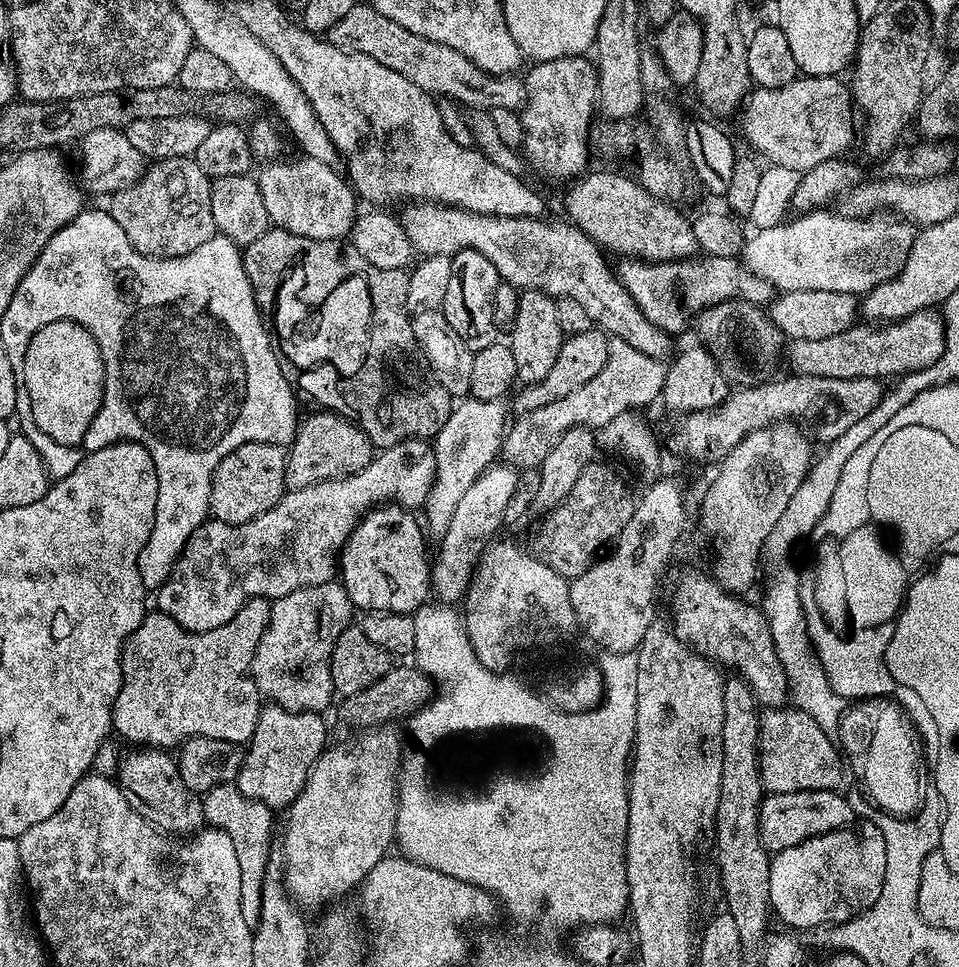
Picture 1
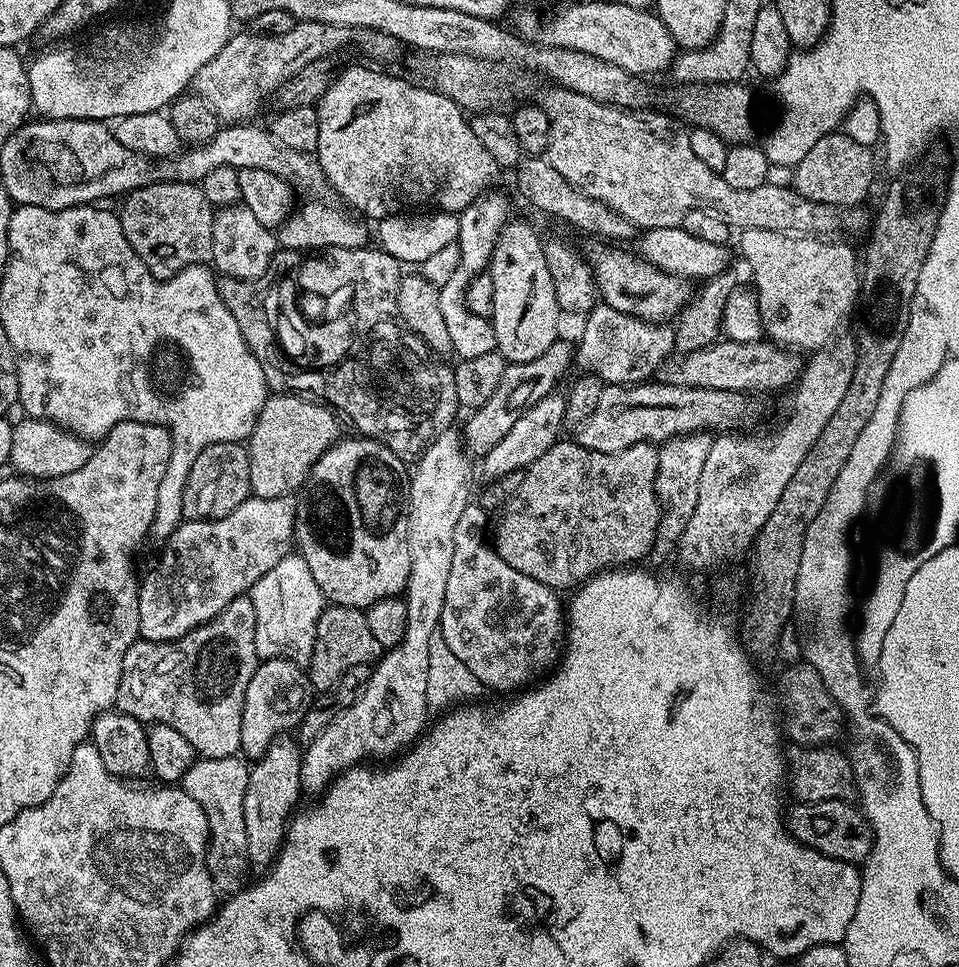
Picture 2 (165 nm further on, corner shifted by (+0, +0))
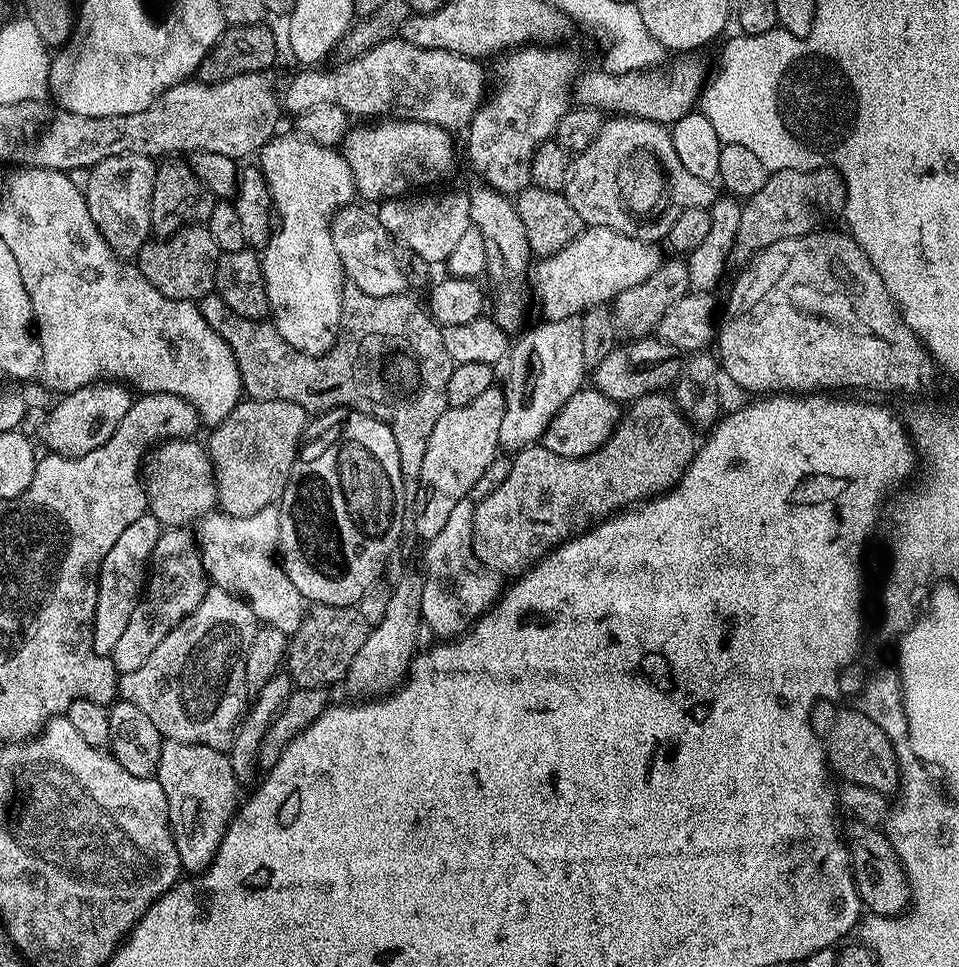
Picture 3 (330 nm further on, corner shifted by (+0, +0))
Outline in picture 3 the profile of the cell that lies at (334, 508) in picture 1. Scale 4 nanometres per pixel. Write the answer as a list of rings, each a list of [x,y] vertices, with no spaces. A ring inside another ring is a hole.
[[[169,528],[162,532],[154,546],[148,572],[142,599],[110,655],[112,664],[121,675],[138,670],[158,648],[159,642],[166,638],[166,634],[196,610],[210,590],[195,535],[186,528]]]

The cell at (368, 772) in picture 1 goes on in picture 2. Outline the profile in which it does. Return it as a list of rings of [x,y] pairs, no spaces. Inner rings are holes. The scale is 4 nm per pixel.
[[[456,430],[443,432],[418,458],[408,486],[406,538],[410,550],[410,578],[406,589],[406,634],[398,646],[387,649],[376,661],[360,697],[349,708],[341,708],[330,726],[303,749],[300,786],[305,793],[323,793],[344,769],[357,767],[367,761],[364,760],[367,756],[373,756],[376,762],[399,757],[420,739],[429,723],[426,682],[430,640],[438,632],[442,602],[446,602],[446,582],[450,562],[454,559],[454,530],[462,510],[470,503],[468,483],[472,480],[472,468],[468,460],[469,453],[462,443],[461,433]]]

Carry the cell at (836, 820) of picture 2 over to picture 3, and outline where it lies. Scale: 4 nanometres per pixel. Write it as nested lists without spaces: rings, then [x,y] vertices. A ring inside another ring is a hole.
[[[853,819],[851,823],[852,825],[846,828],[846,843],[848,853],[852,859],[852,877],[860,895],[860,903],[873,916],[895,916],[903,909],[900,908],[903,904],[905,907],[906,897],[909,895],[908,879],[903,866],[900,865],[898,854],[888,840],[887,835],[880,828],[871,828],[857,819]]]

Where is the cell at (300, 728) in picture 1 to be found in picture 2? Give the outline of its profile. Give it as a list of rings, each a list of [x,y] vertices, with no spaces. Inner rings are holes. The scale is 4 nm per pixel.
[[[279,658],[260,660],[250,678],[250,686],[246,686],[246,698],[242,702],[240,752],[248,758],[264,756],[274,738],[295,729],[309,710],[308,692],[308,673],[301,665]]]

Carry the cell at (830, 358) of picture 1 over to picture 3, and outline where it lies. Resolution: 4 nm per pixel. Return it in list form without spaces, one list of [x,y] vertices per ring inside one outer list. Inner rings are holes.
[[[636,338],[631,342],[621,343],[613,348],[610,354],[606,354],[606,358],[602,358],[602,362],[598,362],[598,366],[591,369],[590,380],[596,389],[602,394],[606,394],[606,398],[617,402],[631,402],[651,392],[664,392],[671,389],[680,376],[681,357],[672,355],[676,355],[672,345],[665,344],[659,338]]]

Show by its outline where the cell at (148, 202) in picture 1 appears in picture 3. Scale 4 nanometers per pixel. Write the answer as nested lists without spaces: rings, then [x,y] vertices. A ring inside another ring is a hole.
[[[189,226],[167,238],[156,238],[140,247],[138,267],[140,273],[150,281],[167,300],[200,301],[204,296],[213,295],[216,287],[216,267],[222,253],[220,247],[210,238],[207,227]]]

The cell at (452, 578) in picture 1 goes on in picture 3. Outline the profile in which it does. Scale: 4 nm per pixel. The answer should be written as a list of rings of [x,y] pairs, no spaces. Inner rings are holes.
[[[579,319],[571,320],[544,320],[532,329],[521,331],[518,339],[510,348],[507,357],[508,381],[502,384],[506,398],[506,414],[502,414],[502,430],[500,442],[505,449],[519,450],[535,445],[541,439],[561,406],[568,401],[585,383],[586,369],[582,358],[582,326]]]

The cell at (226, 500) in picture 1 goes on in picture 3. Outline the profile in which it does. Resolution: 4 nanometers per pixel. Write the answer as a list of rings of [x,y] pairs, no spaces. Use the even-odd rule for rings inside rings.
[[[173,438],[163,441],[148,460],[151,469],[146,470],[143,479],[148,498],[148,512],[152,513],[165,529],[184,528],[199,521],[200,517],[209,515],[217,507],[212,460],[207,447],[198,441],[196,438]]]

